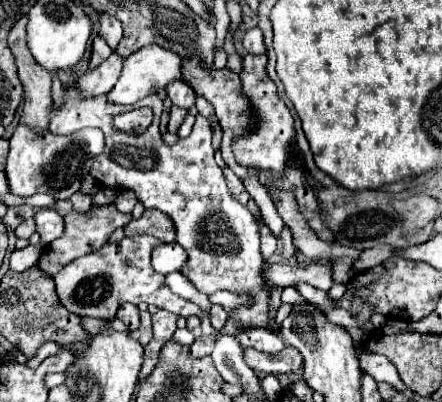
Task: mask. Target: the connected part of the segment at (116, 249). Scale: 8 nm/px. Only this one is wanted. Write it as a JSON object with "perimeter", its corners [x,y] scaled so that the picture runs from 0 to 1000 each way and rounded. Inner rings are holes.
{"perimeter":[[[283,587],[269,602],[242,602],[233,617],[165,647],[120,687],[129,711],[129,736],[138,741],[143,761],[156,776],[179,786],[233,791],[233,796],[260,796],[265,766],[283,751],[296,756],[328,751],[419,791],[432,781],[455,791],[455,771],[441,756],[414,751],[405,736],[396,736],[373,706],[373,687],[346,672],[342,627],[364,607],[369,602],[360,602],[346,587],[301,587],[301,592]]]}

